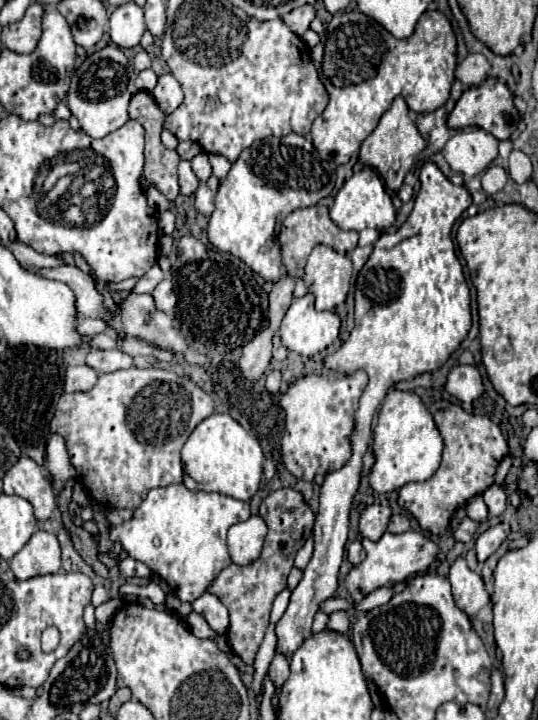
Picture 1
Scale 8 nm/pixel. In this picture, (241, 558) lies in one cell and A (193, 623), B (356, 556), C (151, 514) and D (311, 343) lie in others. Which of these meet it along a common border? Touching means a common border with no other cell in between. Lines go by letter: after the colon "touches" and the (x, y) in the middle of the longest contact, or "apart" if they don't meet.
A: apart
B: apart
C: touches (226, 536)
D: apart

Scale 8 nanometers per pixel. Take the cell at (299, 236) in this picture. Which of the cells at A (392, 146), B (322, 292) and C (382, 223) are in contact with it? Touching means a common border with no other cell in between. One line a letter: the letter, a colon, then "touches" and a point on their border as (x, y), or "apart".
A: apart
B: touches (318, 245)
C: touches (338, 225)

